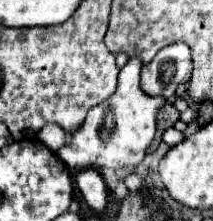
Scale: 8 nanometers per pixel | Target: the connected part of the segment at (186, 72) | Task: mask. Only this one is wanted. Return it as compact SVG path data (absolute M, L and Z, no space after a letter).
M172 44L160 50L154 60L142 66L140 86L150 96L164 96L166 100L174 98L174 92L180 84L186 84L192 74L190 50L186 44Z

